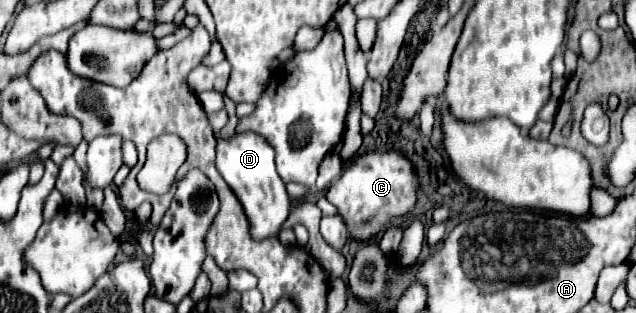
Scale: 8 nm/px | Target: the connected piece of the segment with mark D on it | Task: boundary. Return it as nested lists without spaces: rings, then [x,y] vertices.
[[[234,133],[232,139],[220,139],[218,137],[218,147],[216,147],[216,169],[218,173],[222,175],[222,179],[228,183],[228,187],[234,191],[234,195],[238,197],[246,217],[248,217],[248,223],[250,223],[250,235],[252,239],[270,239],[270,237],[276,237],[282,229],[282,225],[286,223],[288,215],[290,215],[290,209],[292,209],[292,201],[290,201],[290,195],[286,191],[286,185],[284,181],[280,179],[278,171],[276,171],[276,165],[274,165],[274,149],[266,143],[266,139],[262,139],[258,133]]]

